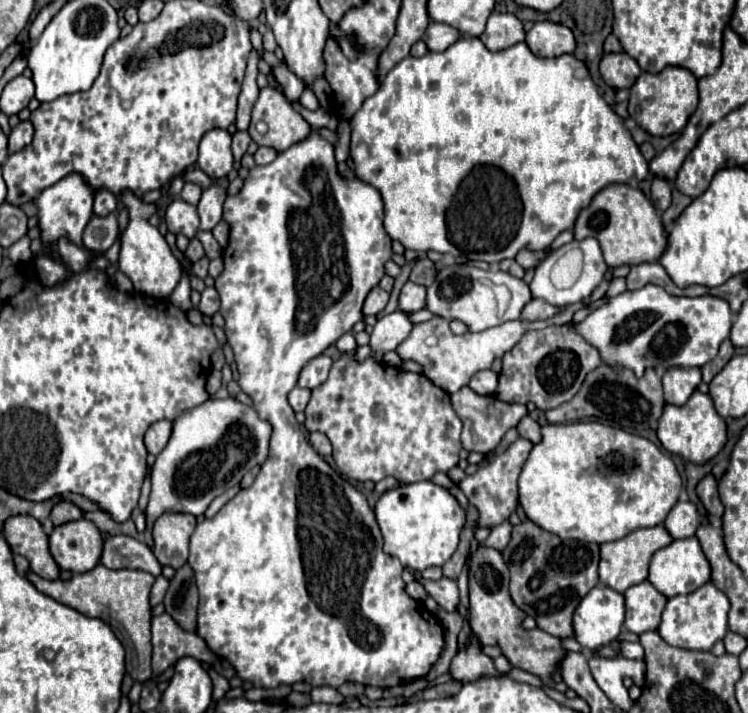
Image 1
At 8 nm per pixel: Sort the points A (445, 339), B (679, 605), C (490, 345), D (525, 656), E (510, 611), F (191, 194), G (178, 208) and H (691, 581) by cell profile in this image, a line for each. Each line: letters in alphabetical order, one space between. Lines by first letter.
A C
B
D E
F
G
H

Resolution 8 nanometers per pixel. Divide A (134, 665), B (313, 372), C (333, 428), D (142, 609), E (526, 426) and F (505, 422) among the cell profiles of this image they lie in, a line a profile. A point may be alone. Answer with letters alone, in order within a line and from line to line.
A D
B
C
E
F

